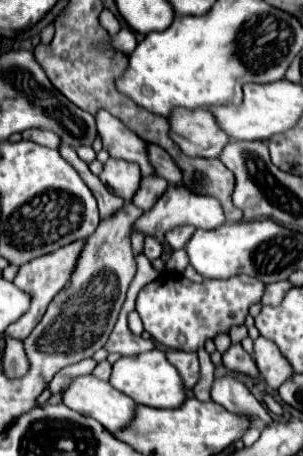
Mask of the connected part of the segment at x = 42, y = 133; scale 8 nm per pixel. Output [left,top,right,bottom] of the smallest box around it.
[21,130,61,148]

